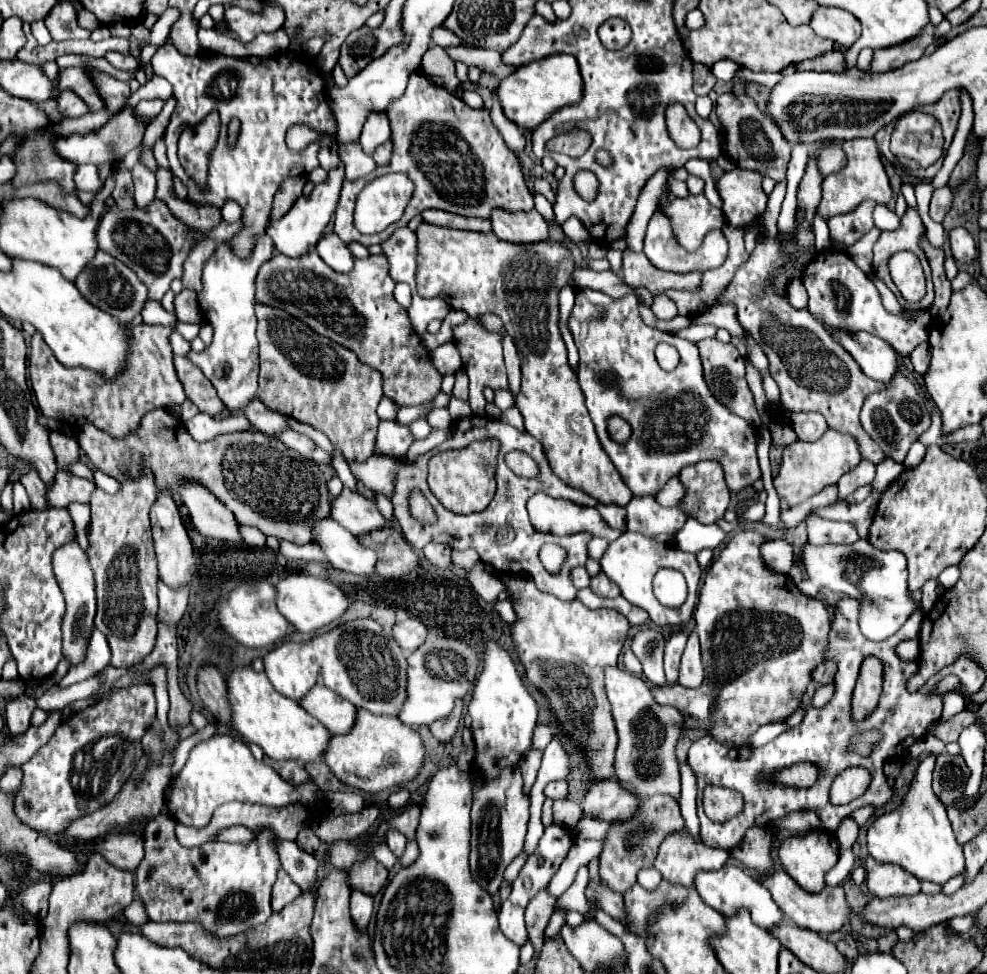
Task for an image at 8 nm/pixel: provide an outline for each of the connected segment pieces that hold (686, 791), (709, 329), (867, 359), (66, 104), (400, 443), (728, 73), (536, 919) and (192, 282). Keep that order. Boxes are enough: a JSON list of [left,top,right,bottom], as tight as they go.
[[680,762,698,838],[676,326,716,342],[830,328,898,382],[56,90,84,118],[374,420,414,456],[712,60,738,80],[526,888,556,958],[182,240,216,292]]

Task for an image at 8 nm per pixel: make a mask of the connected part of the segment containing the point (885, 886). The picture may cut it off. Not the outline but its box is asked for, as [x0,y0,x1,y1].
[866,856,920,898]

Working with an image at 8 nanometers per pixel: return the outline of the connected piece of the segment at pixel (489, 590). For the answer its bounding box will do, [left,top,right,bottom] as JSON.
[466,562,506,602]

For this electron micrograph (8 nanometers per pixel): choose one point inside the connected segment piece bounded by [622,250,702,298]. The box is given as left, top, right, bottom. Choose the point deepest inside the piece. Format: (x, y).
(637, 271)

